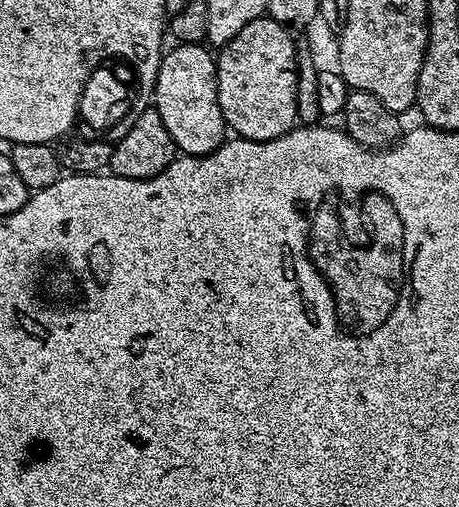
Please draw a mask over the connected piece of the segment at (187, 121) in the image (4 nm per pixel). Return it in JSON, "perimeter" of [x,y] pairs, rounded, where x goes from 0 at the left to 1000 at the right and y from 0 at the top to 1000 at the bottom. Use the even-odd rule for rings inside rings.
{"perimeter":[[[420,83],[375,93],[375,99],[370,93],[357,105],[346,128],[333,215],[351,229],[351,237],[359,237],[359,252],[368,252],[368,268],[381,280],[383,298],[399,304],[453,304],[488,280],[499,256],[473,189],[471,108],[449,89]]]}

